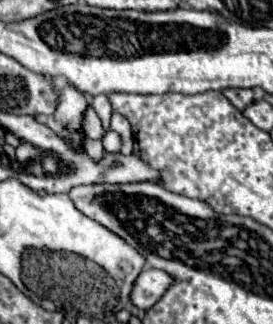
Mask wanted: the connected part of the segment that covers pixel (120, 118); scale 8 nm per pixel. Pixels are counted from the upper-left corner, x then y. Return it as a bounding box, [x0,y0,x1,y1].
[110,113,134,155]

